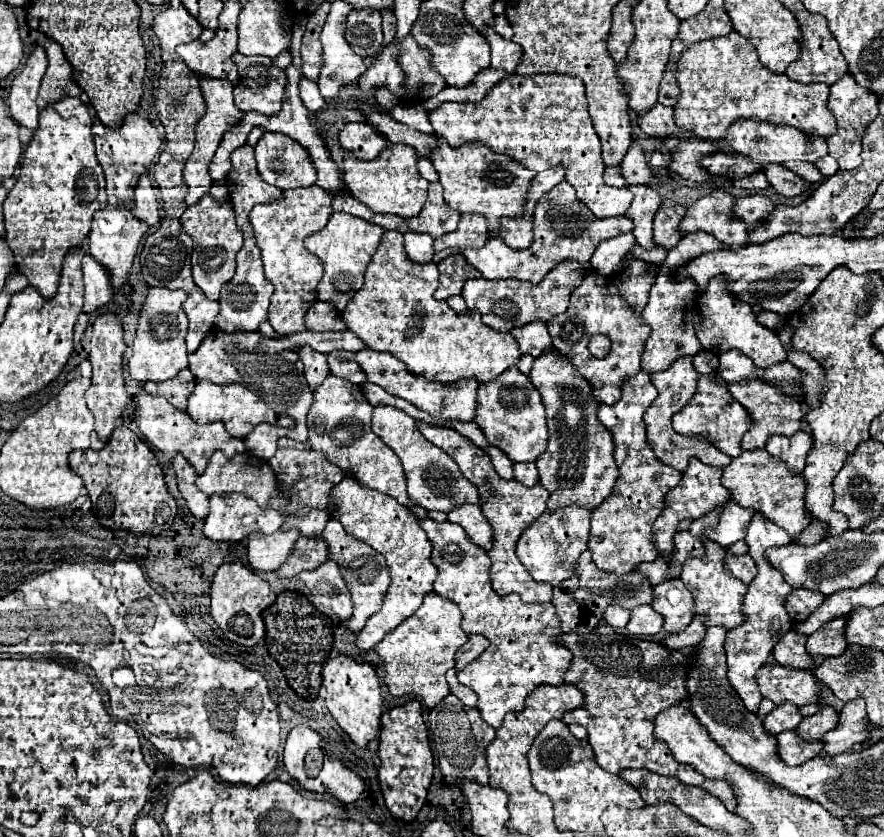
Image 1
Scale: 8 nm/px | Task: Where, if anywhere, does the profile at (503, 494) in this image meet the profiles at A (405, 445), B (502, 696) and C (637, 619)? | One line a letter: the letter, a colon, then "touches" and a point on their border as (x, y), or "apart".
A: touches (452, 459)
B: touches (511, 593)
C: apart

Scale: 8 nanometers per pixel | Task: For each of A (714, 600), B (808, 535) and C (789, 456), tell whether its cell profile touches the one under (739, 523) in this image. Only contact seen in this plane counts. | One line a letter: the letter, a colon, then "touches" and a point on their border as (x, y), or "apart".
A: touches (713, 525)
B: apart
C: apart

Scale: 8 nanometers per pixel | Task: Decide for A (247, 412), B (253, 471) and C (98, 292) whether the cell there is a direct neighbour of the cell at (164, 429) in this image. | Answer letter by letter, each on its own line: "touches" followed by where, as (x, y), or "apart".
A: touches (212, 422)
B: touches (225, 456)
C: apart

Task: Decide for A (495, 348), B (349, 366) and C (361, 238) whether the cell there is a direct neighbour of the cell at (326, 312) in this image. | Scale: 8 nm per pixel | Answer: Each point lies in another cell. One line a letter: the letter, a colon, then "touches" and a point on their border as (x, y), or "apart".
A: touches (344, 320)
B: apart
C: touches (330, 303)

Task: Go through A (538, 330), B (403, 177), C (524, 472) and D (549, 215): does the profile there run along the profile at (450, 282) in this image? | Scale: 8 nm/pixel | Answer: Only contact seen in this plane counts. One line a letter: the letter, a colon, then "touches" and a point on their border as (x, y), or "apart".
A: apart
B: apart
C: apart
D: touches (471, 264)

